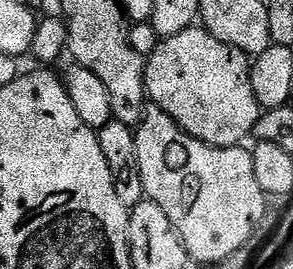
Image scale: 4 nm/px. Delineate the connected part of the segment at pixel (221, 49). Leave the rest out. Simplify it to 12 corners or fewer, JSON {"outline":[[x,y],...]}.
{"outline":[[203,26],[147,57],[145,91],[188,136],[236,148],[262,106],[250,57]]}

